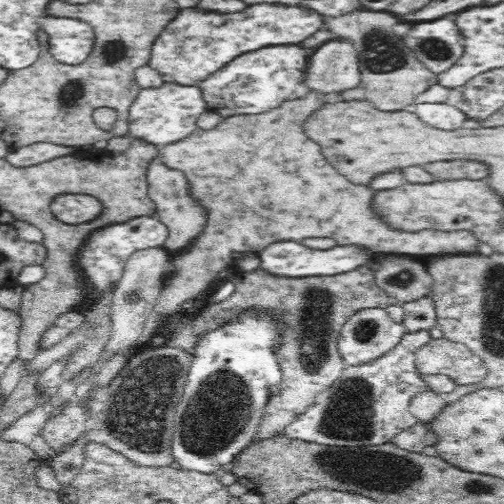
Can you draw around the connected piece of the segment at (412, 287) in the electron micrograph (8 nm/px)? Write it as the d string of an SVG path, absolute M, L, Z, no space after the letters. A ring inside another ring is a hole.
M384 254L377 262L380 268L375 272L375 281L388 298L408 304L428 296L433 280L424 263L400 254Z

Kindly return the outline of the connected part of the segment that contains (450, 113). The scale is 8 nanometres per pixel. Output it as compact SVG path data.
M418 103L414 106L414 114L428 126L442 130L456 130L468 122L463 112L458 112L449 104Z

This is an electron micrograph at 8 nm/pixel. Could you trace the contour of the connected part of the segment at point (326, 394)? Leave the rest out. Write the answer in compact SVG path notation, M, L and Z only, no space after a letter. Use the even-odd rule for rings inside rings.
M428 331L406 333L398 345L384 356L360 366L345 366L341 377L325 391L317 395L315 403L299 414L292 424L285 428L287 437L306 442L337 447L367 447L386 444L395 434L418 424L418 419L409 411L410 399L418 393L428 391L429 386L419 377L415 352L431 340Z

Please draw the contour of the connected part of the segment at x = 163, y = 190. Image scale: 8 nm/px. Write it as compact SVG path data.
M155 152L144 165L144 178L147 180L147 196L154 203L155 216L168 228L168 238L163 245L168 252L181 251L182 247L198 236L207 224L206 211L194 203L190 197L189 183L179 170L172 170L164 164L162 157Z

